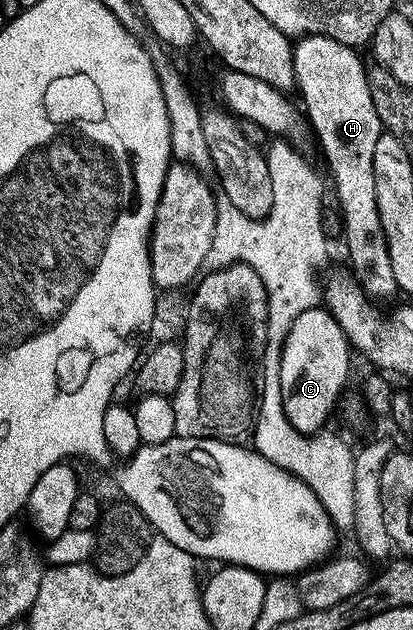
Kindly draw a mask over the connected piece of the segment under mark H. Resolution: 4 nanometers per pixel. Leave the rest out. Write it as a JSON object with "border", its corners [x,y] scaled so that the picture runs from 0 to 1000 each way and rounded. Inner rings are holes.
{"border":[[[753,54],[731,59],[709,75],[709,119],[724,143],[729,137],[729,156],[738,160],[738,165],[734,163],[736,179],[746,186],[748,195],[755,200],[755,210],[763,214],[772,232],[777,225],[777,238],[787,243],[787,257],[797,262],[799,273],[806,275],[806,295],[816,300],[816,321],[826,325],[826,346],[835,351],[835,390],[845,395],[843,427],[850,430],[855,440],[864,443],[864,449],[884,459],[886,468],[891,468],[896,475],[923,476],[913,473],[932,473],[942,465],[954,465],[961,452],[956,438],[947,432],[947,410],[937,400],[932,370],[927,368],[927,359],[918,349],[913,319],[908,317],[908,229],[918,224],[918,216],[927,211],[927,202],[923,197],[923,186],[913,181],[913,167],[898,159],[898,140],[893,138],[893,119],[889,116],[886,103],[874,102],[874,92],[864,86],[872,84],[867,84],[857,75],[831,70],[821,63],[797,60],[787,54]]]}

